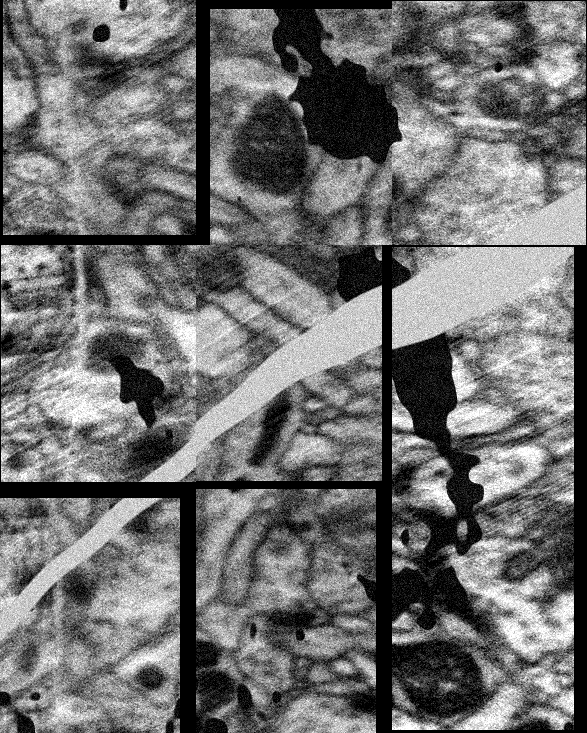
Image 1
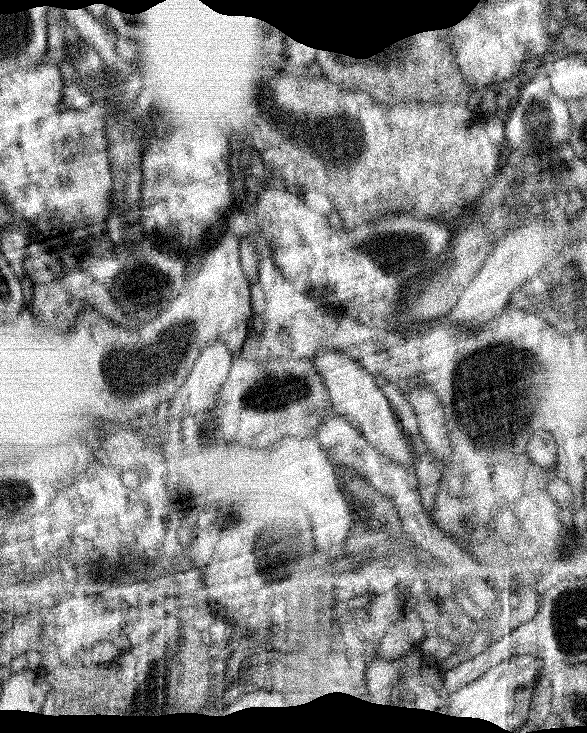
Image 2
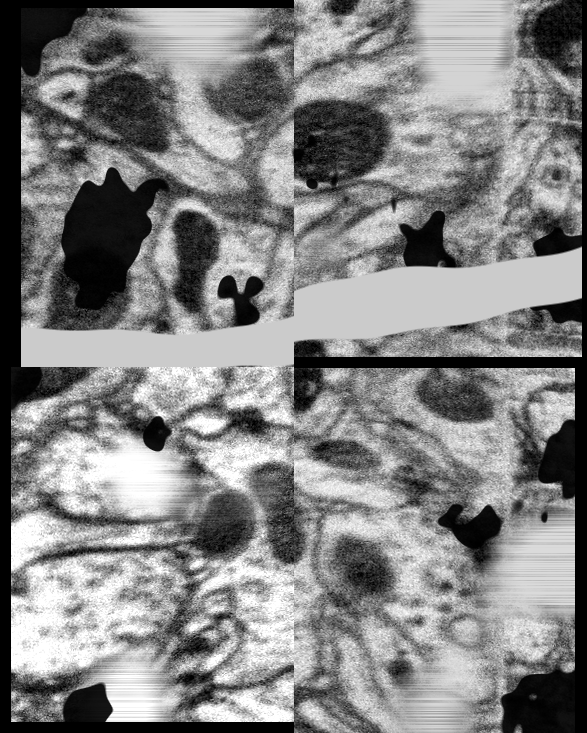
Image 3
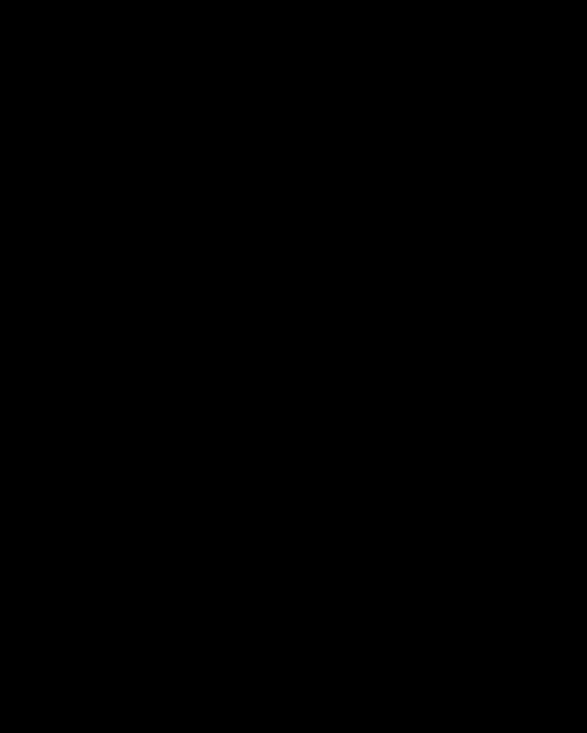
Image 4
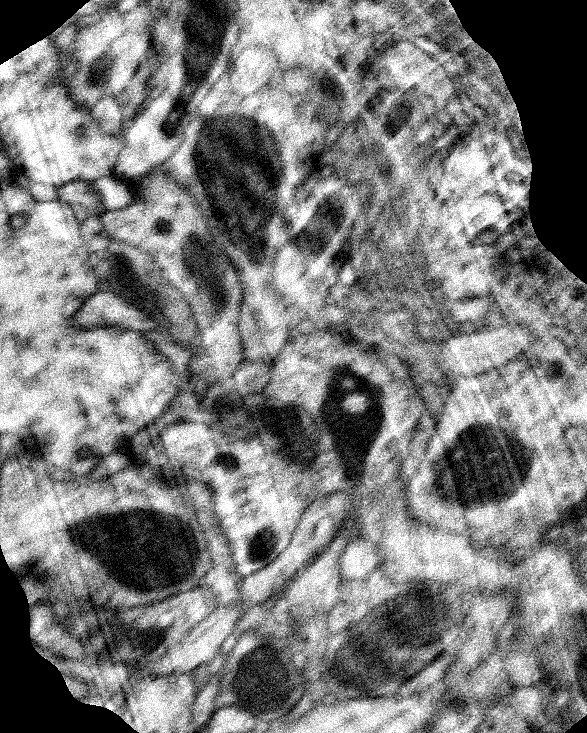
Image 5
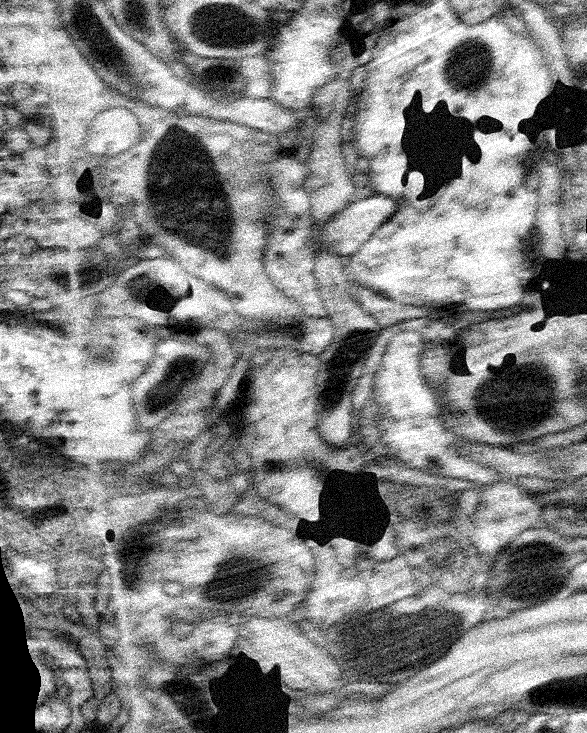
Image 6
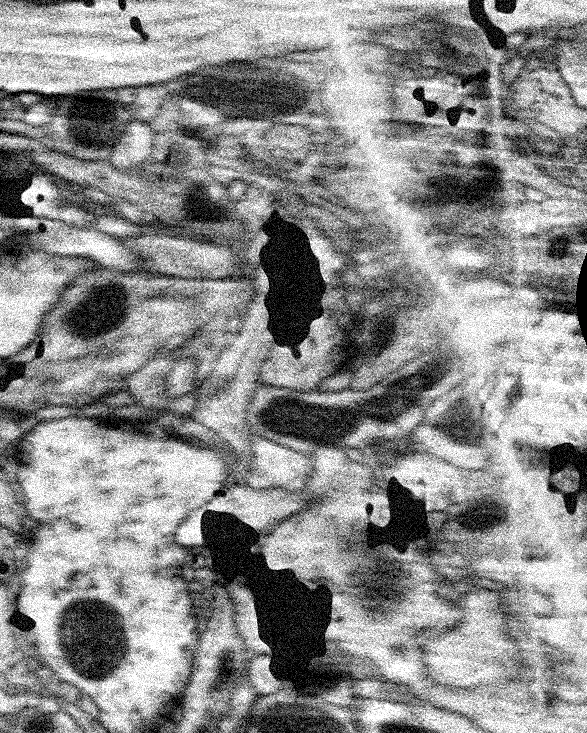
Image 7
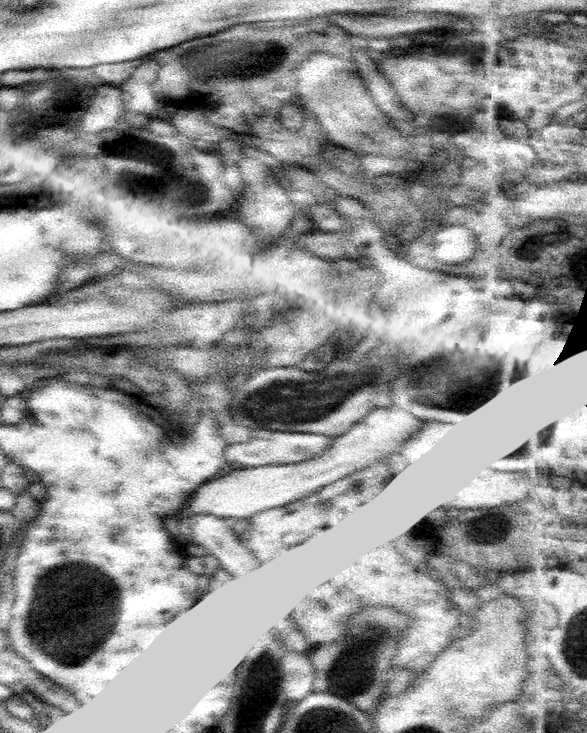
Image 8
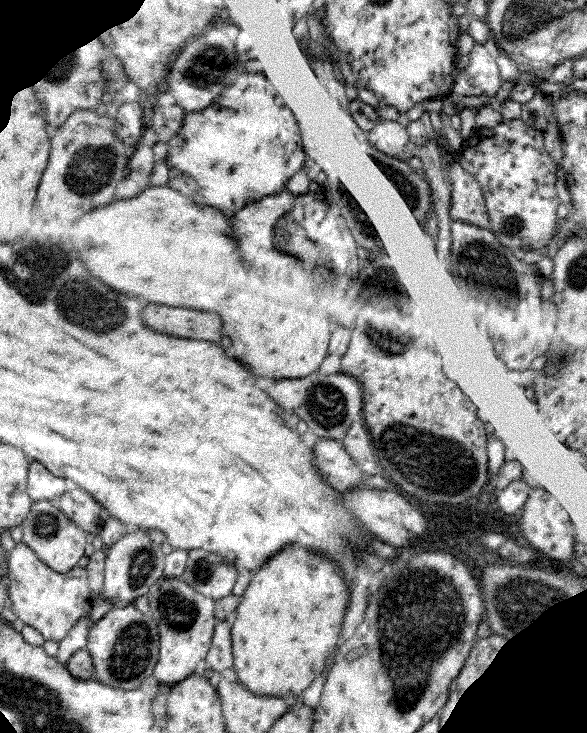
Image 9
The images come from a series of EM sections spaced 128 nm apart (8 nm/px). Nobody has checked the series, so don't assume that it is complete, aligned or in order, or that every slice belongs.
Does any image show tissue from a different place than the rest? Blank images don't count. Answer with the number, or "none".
9

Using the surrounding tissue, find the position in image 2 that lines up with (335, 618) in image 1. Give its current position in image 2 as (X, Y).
(35, 318)

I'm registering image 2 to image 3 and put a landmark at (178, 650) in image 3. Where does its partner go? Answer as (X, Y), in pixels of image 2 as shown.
(0, 267)

